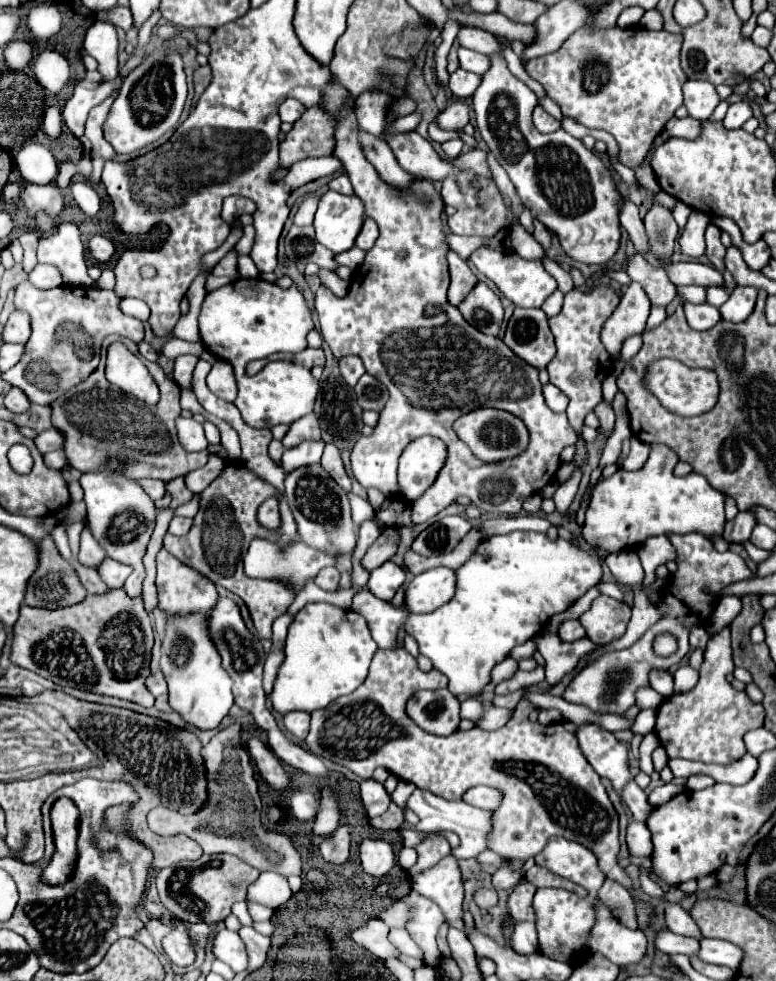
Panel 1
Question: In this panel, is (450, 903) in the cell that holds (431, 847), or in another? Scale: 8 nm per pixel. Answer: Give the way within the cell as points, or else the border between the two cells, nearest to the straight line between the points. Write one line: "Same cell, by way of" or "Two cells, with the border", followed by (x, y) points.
Two cells, with the border (411, 878), (417, 873), (436, 865), (447, 855), (452, 854)

